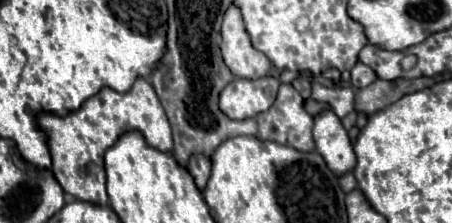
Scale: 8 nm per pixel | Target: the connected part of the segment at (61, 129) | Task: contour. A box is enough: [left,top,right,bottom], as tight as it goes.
[38,78,172,206]

